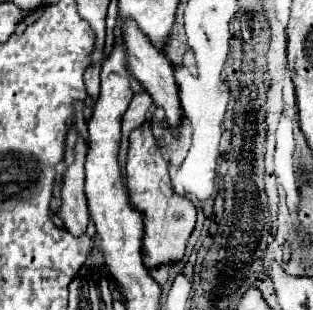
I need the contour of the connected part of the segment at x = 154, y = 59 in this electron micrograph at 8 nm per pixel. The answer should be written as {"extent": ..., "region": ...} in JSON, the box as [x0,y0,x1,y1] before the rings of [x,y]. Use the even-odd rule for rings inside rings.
{"extent":[123,20,181,126],"region":[[[131,20],[123,24],[123,44],[125,44],[125,50],[127,50],[127,64],[129,64],[131,74],[151,94],[155,106],[165,110],[165,126],[179,126],[181,102],[179,102],[179,90],[177,90],[177,82],[173,78],[171,62],[165,58],[165,54],[159,48],[155,48],[151,44],[151,40],[145,38],[145,34]]]}

